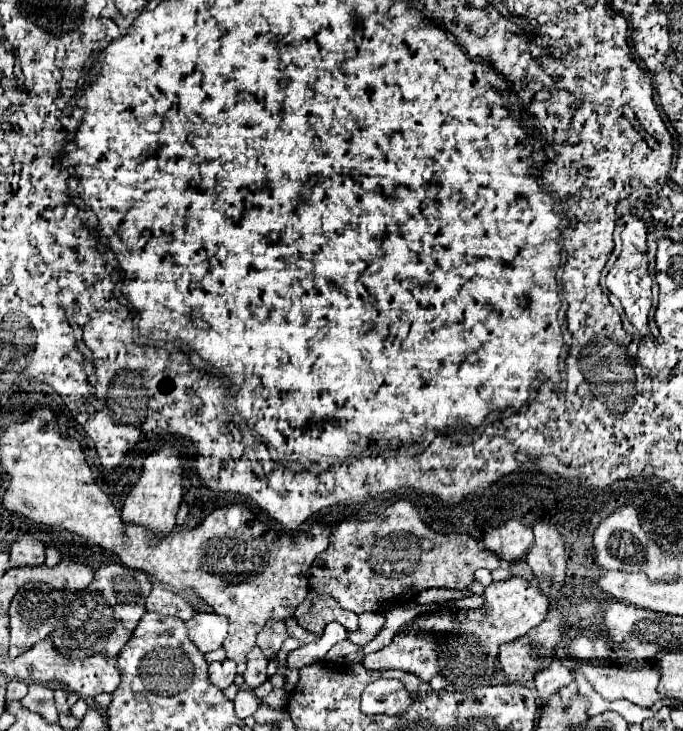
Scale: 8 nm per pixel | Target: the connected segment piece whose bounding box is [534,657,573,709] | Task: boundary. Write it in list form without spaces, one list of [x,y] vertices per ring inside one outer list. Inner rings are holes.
[[[557,657],[553,659],[549,669],[536,673],[534,683],[535,689],[537,689],[537,705],[539,705],[539,709],[543,705],[547,705],[547,697],[559,693],[559,689],[569,685],[571,681],[573,681],[571,671],[567,667],[563,667],[563,663]]]

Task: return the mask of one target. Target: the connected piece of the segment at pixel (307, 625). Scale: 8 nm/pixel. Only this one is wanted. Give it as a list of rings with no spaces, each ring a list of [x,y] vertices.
[[[311,591],[307,595],[307,599],[297,607],[295,619],[303,629],[307,629],[313,635],[321,635],[325,625],[331,621],[341,623],[347,631],[359,629],[359,621],[357,621],[355,613],[339,609],[339,605],[333,597],[319,595],[315,591]]]

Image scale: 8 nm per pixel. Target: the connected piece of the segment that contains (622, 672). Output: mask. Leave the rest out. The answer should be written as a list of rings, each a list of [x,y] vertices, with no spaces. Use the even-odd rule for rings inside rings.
[[[581,665],[573,671],[583,673],[585,679],[605,701],[627,699],[635,705],[651,707],[655,701],[663,699],[659,693],[655,693],[655,685],[659,683],[659,671],[653,667],[623,669],[623,667]]]

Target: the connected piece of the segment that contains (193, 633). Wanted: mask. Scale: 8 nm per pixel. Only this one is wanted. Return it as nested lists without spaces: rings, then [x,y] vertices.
[[[197,613],[187,623],[187,633],[201,653],[215,651],[227,637],[229,621],[217,613]]]

